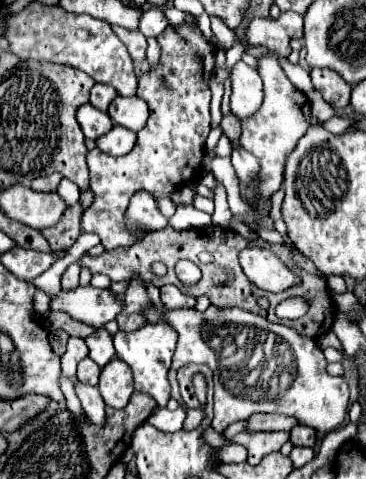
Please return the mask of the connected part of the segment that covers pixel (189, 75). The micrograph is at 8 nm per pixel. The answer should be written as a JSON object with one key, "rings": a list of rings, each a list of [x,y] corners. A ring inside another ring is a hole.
{"rings":[[[168,25],[168,29],[158,37],[158,43],[162,47],[160,63],[148,75],[138,79],[138,93],[136,95],[148,103],[150,117],[146,121],[146,127],[137,132],[134,149],[124,157],[112,157],[112,155],[102,153],[100,149],[92,149],[92,151],[88,151],[88,157],[86,157],[88,169],[90,169],[90,189],[94,193],[94,201],[82,215],[82,231],[96,233],[100,237],[102,245],[106,247],[106,251],[116,249],[118,245],[128,247],[128,245],[138,241],[138,237],[128,235],[128,231],[124,227],[124,211],[128,207],[130,197],[136,191],[148,191],[156,199],[162,214],[167,219],[172,217],[176,211],[176,206],[171,200],[172,191],[176,187],[180,187],[182,183],[192,181],[192,177],[196,179],[196,169],[190,165],[190,159],[192,159],[192,155],[202,155],[204,141],[210,133],[210,87],[208,87],[208,81],[210,81],[210,75],[214,69],[216,47],[212,47],[198,29],[180,27],[180,25],[178,27]]]}

